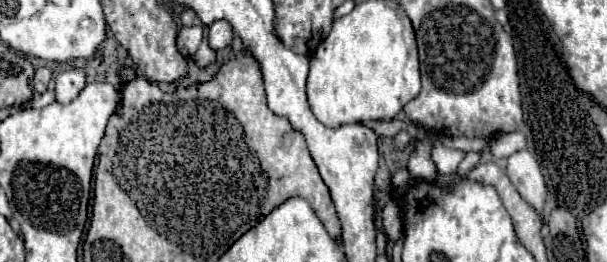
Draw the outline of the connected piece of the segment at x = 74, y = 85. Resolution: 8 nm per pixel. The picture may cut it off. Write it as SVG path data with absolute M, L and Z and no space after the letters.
M72 68L56 76L56 102L72 102L86 86L86 70Z

